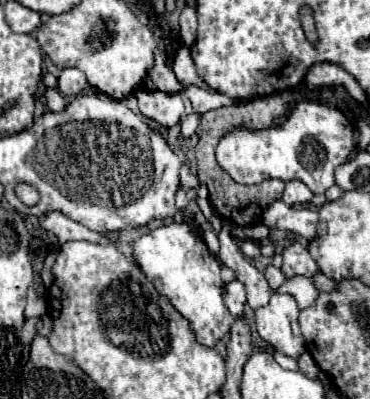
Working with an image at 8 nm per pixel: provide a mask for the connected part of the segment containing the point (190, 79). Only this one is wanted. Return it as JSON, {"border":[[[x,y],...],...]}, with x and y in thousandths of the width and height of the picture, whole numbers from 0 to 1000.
{"border":[[[478,118],[473,133],[468,133],[468,183],[473,193],[484,198],[484,206],[495,218],[516,213],[532,216],[554,226],[570,226],[570,221],[546,203],[543,193],[532,188],[532,173],[522,148],[516,148],[516,128],[511,118]]]}

